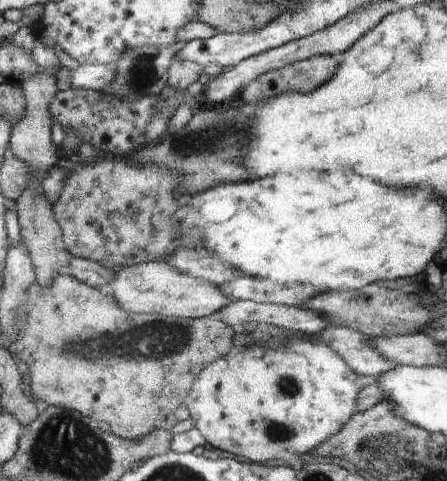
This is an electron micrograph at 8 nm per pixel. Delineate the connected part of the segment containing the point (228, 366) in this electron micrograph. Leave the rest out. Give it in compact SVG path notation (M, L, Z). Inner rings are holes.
M298 332L294 336L278 348L266 348L260 343L244 347L237 354L219 358L201 372L194 383L189 407L196 426L213 446L261 465L284 464L284 458L292 454L309 459L318 445L336 436L352 420L361 389L358 375L327 344Z

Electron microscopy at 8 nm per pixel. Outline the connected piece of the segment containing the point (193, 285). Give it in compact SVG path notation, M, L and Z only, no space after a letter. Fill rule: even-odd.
M163 260L125 266L118 272L116 281L102 284L98 289L104 293L115 294L122 307L135 313L156 313L189 319L209 317L234 301L221 286L182 272Z

